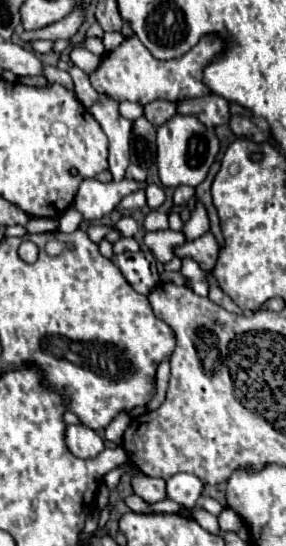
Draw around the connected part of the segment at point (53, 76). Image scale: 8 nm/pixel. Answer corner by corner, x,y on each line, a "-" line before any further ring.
44,65
42,75
48,79
48,83
60,83
66,89
72,89
72,77
70,77
70,73
66,73
66,69
52,67
52,65

